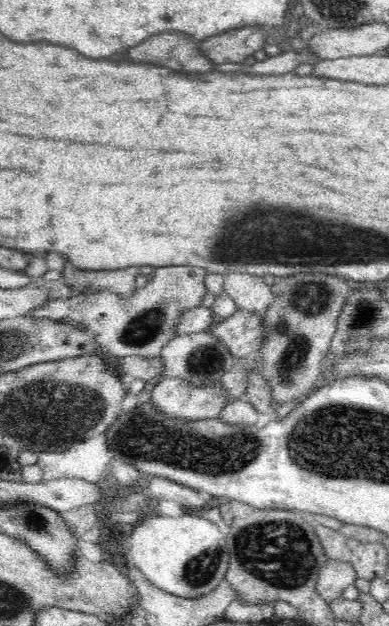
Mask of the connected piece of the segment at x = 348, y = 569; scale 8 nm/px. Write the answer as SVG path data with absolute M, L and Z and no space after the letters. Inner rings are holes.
M340 559L329 560L320 569L317 593L325 602L331 604L333 601L340 599L345 589L354 584L356 579L356 570L350 563Z

